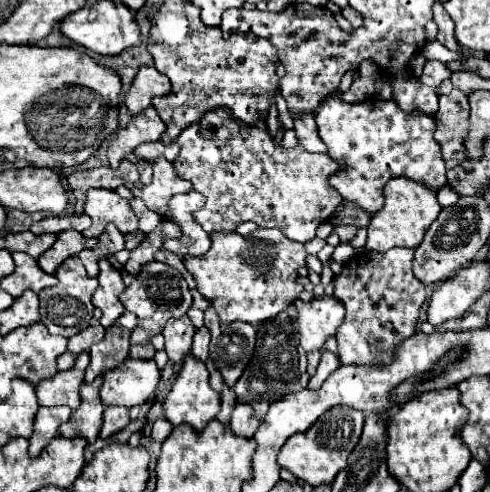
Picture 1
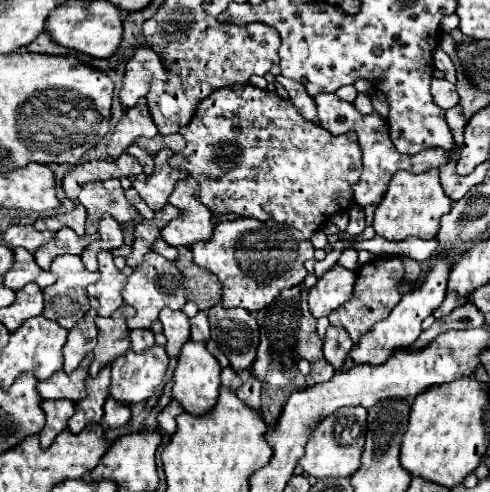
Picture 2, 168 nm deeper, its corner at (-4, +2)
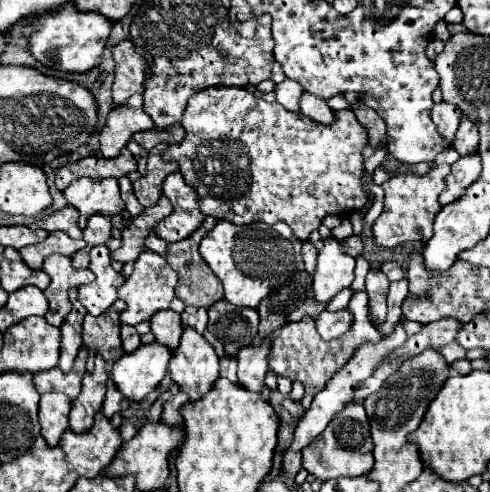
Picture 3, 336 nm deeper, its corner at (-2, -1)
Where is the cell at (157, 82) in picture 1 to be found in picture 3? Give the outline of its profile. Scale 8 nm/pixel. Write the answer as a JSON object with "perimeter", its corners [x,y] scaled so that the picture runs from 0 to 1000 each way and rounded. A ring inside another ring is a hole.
{"perimeter":[[[265,79],[233,96],[233,124],[237,157],[229,173],[229,205],[241,217],[253,213],[269,193],[294,185],[294,169],[302,161],[302,128],[273,104]]]}

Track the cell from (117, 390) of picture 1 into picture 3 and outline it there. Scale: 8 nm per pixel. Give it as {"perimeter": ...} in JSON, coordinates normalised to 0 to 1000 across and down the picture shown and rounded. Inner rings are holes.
{"perimeter":[[[327,697],[286,701],[273,717],[249,722],[249,734],[237,734],[237,738],[229,742],[224,770],[233,774],[237,791],[241,791],[253,807],[261,807],[265,815],[290,815],[290,811],[294,811],[302,799],[310,799],[310,795],[322,787],[322,778],[335,770],[347,726],[351,726],[347,709],[339,709],[339,705],[327,701]]]}

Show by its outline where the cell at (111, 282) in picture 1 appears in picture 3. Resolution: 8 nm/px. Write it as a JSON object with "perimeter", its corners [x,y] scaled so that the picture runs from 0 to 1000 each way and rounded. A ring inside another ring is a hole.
{"perimeter":[[[200,498],[184,510],[180,547],[196,559],[196,571],[159,587],[163,616],[184,640],[208,640],[241,604],[237,591],[253,575],[253,563],[237,555],[224,539],[224,514],[216,498]]]}

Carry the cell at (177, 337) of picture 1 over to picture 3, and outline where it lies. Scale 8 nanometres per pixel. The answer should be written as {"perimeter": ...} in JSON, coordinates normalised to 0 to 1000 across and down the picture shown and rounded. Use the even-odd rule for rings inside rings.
{"perimeter":[[[351,628],[339,632],[322,632],[310,648],[310,677],[318,685],[322,697],[339,701],[347,713],[359,713],[363,697],[367,697],[367,681],[371,681],[371,652],[367,640]]]}

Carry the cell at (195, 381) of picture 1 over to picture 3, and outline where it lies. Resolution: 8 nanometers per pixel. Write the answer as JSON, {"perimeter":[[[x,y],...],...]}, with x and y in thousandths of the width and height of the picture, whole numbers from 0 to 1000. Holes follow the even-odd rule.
{"perimeter":[[[376,669],[343,754],[367,795],[380,799],[388,815],[404,815],[445,770],[445,722],[412,681],[396,677],[396,669]]]}

